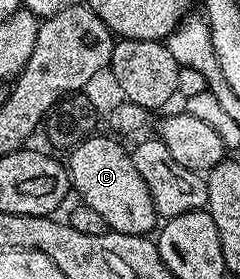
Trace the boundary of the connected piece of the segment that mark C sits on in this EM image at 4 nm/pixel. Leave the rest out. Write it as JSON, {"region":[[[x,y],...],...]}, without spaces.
{"region":[[[105,137],[89,138],[69,151],[68,169],[73,193],[82,197],[79,198],[81,205],[96,208],[96,213],[113,233],[149,235],[160,222],[152,204],[152,192],[148,192],[148,184],[144,184],[140,172],[136,172],[131,151],[125,150],[117,137]]]}

